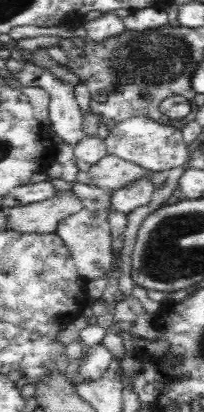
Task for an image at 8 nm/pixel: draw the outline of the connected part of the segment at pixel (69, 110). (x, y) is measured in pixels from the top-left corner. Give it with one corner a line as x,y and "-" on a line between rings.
27,61
16,75
23,86
42,87
49,93
50,123
61,139
61,144
74,148
81,144
85,137
82,130
83,114
74,95
75,86
59,80
53,72

